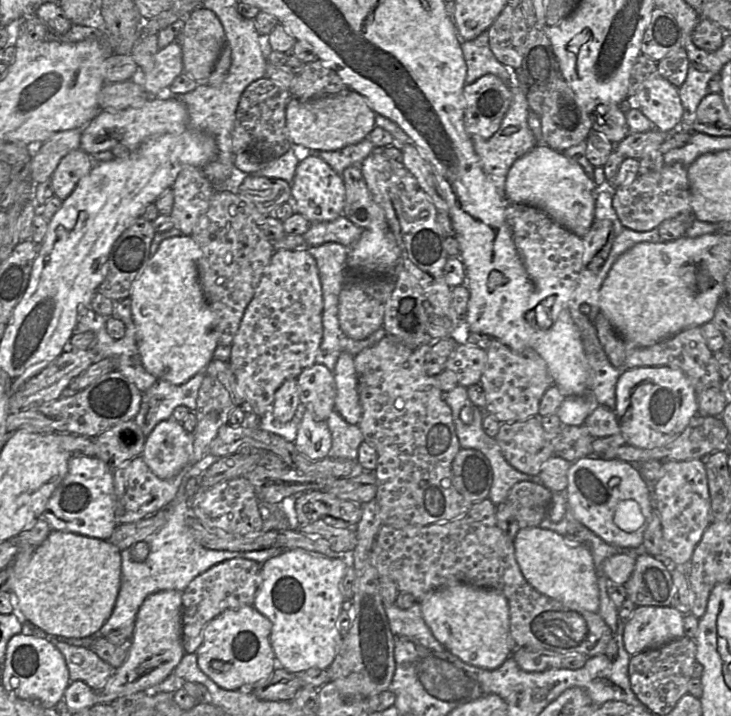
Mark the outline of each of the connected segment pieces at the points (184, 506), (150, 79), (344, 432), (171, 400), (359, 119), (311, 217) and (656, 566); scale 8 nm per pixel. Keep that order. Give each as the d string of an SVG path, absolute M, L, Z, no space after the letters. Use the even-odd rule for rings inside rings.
M181 484L176 497L165 507L168 511L168 520L164 524L164 526L158 530L157 532L153 533L152 535L148 536L145 541L149 545L149 554L145 561L143 562L135 562L131 558L131 551L130 548L120 550L120 557L121 557L121 586L119 590L119 594L116 600L115 607L109 619L105 622L105 624L101 627L101 629L97 632L94 636L84 637L84 638L65 638L65 637L58 637L60 640L67 642L71 645L75 645L78 647L83 647L90 649L90 645L92 644L93 638L96 636L106 637L111 631L113 630L120 630L125 636L128 637L128 642L132 638L132 634L134 631L136 616L138 610L142 603L144 602L145 598L150 594L159 592L159 591L166 591L166 590L176 590L183 592L189 583L198 575L204 573L212 566L224 562L226 560L230 560L233 558L245 558L248 560L253 560L260 565L263 564L270 558L276 557L280 555L284 548L277 548L271 547L264 550L252 550L252 551L226 551L226 550L211 550L202 547L195 539L191 531L187 526L187 518L192 514L191 509L191 499L187 497L186 484Z
M176 40L159 49L152 71L143 74L137 70L135 77L131 79L140 84L148 95L161 96L167 94L169 86L183 72L183 52L180 43Z
M336 411L329 414L326 423L331 434L328 457L355 461L359 445L364 441L358 425L347 423Z
M205 369L182 385L157 380L143 392L140 410L134 418L143 434L147 437L159 422L171 419L178 406L186 406L194 412L204 376Z
M346 89L338 94L310 100L291 97L286 107L286 130L293 145L311 150L339 150L368 138L375 124L376 113L361 94Z
M310 155L300 161L291 183L293 213L297 212L311 223L328 222L343 215L345 205L345 184L340 174L335 172L323 159Z
M648 554L639 555L629 580L623 585L636 607L671 607L673 582L664 564Z

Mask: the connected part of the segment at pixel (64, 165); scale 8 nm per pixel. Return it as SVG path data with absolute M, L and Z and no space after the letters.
M81 149L70 151L60 160L51 176L54 195L65 200L78 181L89 174L93 165L92 156L87 152Z

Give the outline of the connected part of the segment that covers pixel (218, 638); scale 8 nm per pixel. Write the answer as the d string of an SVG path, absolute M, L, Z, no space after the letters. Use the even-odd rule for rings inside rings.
M243 606L223 611L204 627L201 644L195 653L199 669L225 690L239 690L243 685L263 683L274 672L273 661L276 657L270 644L271 629L272 624L269 619L253 606Z

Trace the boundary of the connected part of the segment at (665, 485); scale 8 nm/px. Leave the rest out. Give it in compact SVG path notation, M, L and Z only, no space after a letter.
M704 460L662 462L661 476L655 482L655 496L663 535L661 555L675 564L685 564L691 560L695 547L711 522L711 501Z

